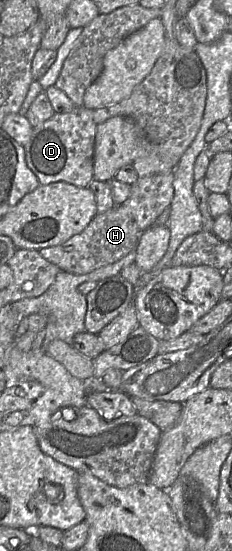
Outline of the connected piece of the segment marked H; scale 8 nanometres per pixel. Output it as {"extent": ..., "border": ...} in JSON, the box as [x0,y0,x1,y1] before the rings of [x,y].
{"extent":[39,205,142,275],"border":[[[115,205],[112,209],[97,213],[86,228],[62,244],[39,250],[47,261],[67,273],[83,275],[113,264],[135,250],[142,232],[126,205]]]}

